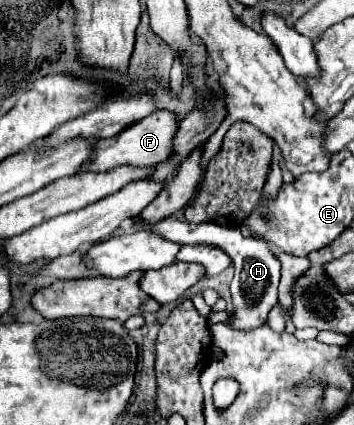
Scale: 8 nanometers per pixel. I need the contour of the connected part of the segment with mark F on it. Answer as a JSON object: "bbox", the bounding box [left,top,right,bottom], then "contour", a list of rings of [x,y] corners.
{"bbox":[79,111,177,171],"contour":[[[155,111],[147,115],[145,119],[131,123],[125,131],[111,139],[97,139],[93,143],[93,151],[89,159],[79,167],[79,171],[109,171],[111,167],[121,167],[121,165],[133,165],[133,167],[153,167],[161,161],[165,161],[171,155],[171,139],[177,133],[177,119],[173,113],[167,111]]]}

